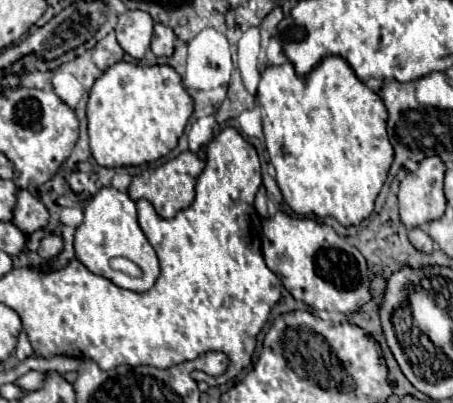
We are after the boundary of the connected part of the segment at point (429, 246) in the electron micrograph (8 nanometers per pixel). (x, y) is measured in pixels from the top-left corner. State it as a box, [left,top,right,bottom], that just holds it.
[409,229,435,253]

